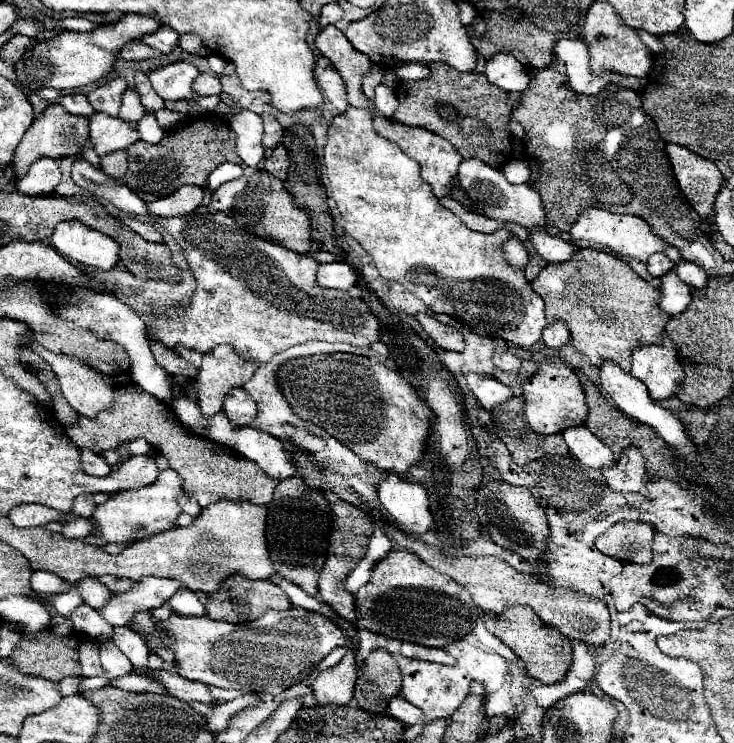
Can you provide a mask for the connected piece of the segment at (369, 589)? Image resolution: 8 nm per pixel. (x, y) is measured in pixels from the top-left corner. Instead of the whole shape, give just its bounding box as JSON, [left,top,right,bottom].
[354,549,478,647]

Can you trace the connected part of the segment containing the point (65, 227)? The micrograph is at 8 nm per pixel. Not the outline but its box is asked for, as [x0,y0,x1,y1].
[52,221,118,271]

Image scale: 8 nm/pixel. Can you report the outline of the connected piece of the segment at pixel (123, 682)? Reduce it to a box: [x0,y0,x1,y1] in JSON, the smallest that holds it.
[110,673,154,693]

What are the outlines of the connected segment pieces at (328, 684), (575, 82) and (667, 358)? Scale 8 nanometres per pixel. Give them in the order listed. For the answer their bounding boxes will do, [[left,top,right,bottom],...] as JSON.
[[312,637,358,707],[556,39,646,95],[630,341,684,401]]

